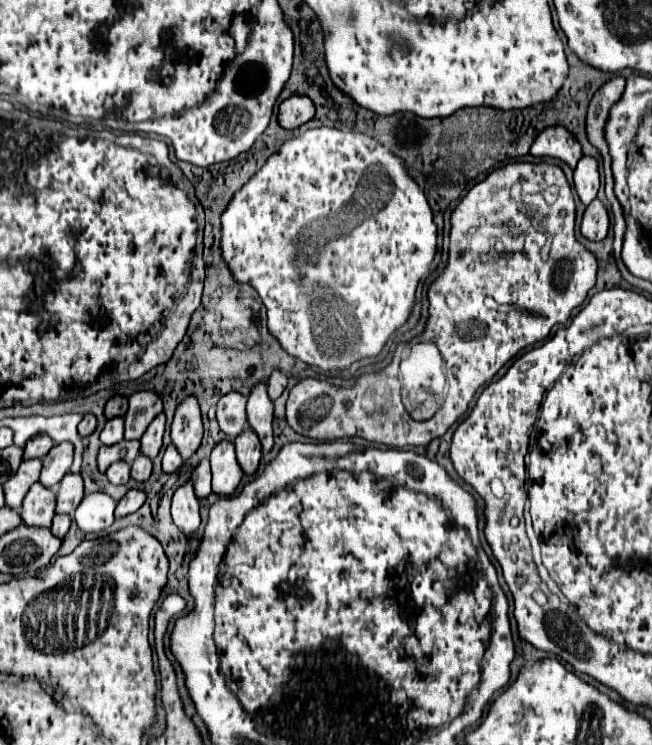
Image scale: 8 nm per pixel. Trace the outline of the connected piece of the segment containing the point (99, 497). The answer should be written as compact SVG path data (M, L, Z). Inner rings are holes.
M90 493L82 499L74 513L74 521L86 533L96 533L108 529L114 523L116 501L106 493Z

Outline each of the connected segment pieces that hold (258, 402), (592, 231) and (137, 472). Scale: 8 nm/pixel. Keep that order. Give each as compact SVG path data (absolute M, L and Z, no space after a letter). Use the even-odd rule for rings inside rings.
M256 383L248 395L248 425L258 433L264 453L268 453L274 443L272 419L274 419L274 403L268 397L266 383Z
M594 199L588 207L586 207L586 213L584 213L584 219L582 219L582 235L590 241L602 241L608 233L608 227L610 227L610 217L608 217L608 209L602 205L600 199Z
M140 453L132 463L132 479L144 483L150 477L150 473L152 473L152 459Z

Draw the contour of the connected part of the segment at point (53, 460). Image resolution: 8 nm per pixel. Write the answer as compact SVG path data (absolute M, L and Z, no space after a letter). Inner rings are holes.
M70 441L58 443L54 445L48 455L42 457L42 475L40 475L40 483L46 487L54 487L58 485L58 481L62 481L62 477L70 471L72 465L72 455L74 455L74 445L70 445Z

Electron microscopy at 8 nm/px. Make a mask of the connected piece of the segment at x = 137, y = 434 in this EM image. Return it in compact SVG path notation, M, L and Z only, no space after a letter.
M136 391L130 395L124 439L140 439L158 413L162 413L162 399L156 391Z

